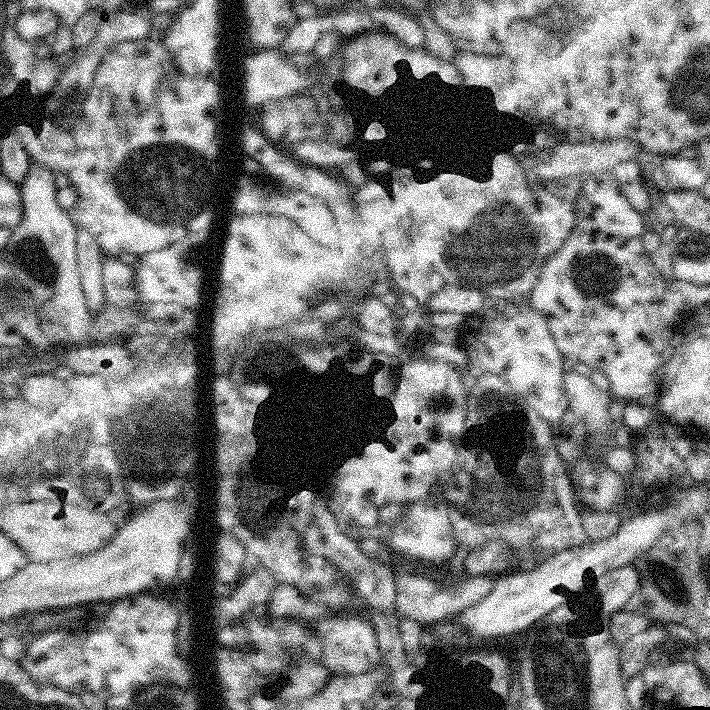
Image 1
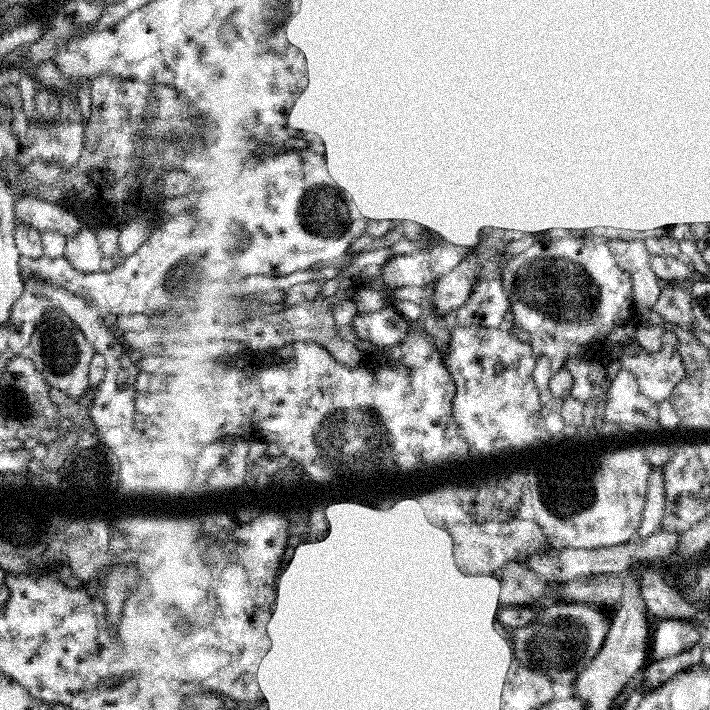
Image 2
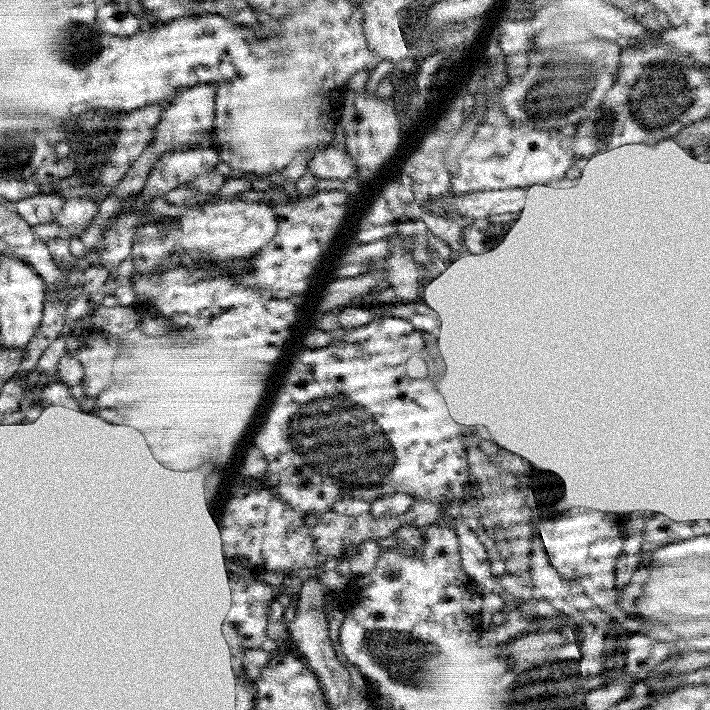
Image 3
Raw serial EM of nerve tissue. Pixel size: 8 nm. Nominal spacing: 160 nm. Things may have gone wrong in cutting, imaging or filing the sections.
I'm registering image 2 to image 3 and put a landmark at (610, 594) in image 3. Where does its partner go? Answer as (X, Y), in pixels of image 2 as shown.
(624, 586)

